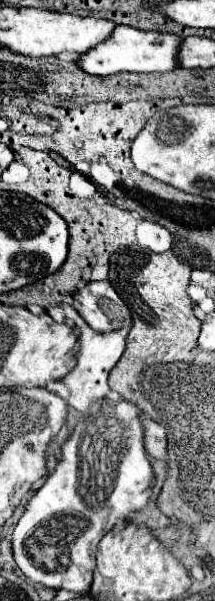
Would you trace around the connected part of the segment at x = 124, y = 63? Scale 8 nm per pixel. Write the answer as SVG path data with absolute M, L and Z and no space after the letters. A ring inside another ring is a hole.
M116 26L112 36L80 56L78 64L84 72L96 76L108 76L116 72L170 72L178 68L178 46L182 46L184 36L170 32L150 32L132 26Z

